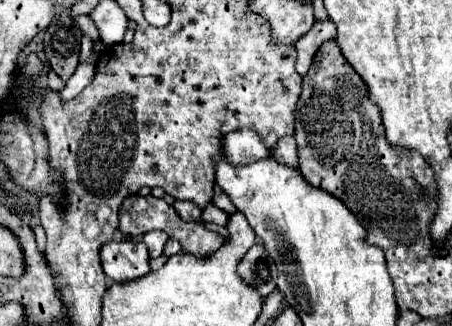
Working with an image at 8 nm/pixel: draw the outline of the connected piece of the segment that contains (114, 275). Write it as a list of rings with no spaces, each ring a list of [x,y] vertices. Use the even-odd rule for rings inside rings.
[[[142,240],[108,242],[102,252],[104,274],[112,282],[130,282],[150,272],[150,256]]]

